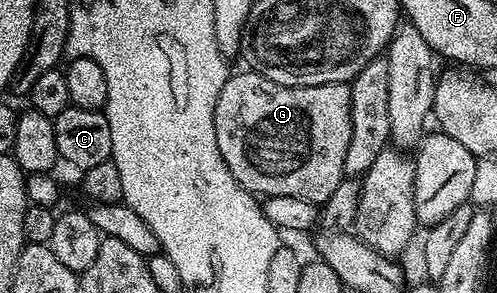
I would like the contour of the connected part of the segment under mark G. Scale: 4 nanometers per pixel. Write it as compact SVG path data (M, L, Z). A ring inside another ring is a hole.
M243 71L233 72L228 82L222 87L222 95L218 95L218 103L214 103L214 135L218 139L218 151L222 151L222 159L226 167L230 167L230 175L238 179L238 183L253 195L273 197L274 195L294 195L294 199L306 199L320 207L324 201L330 199L334 189L338 187L344 176L344 164L346 163L346 147L350 147L350 88L347 84L326 83L314 87L290 87L279 85L270 79L266 79L260 73Z

